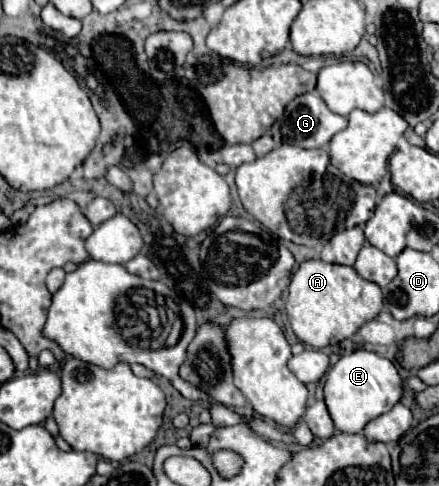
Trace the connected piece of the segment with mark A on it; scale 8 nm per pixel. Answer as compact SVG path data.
M320 258L304 260L292 276L286 312L294 334L312 348L324 348L350 338L364 322L374 320L382 308L382 290L364 280L352 266L330 264Z

